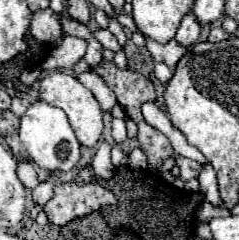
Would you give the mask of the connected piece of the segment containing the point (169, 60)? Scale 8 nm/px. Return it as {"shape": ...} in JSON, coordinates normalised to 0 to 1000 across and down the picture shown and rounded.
{"shape":[[[615,167],[615,208],[640,233],[649,258],[682,258],[707,283],[732,283],[732,267],[782,225],[782,200],[757,192],[741,167],[707,167],[699,183],[665,183],[649,167]]]}

